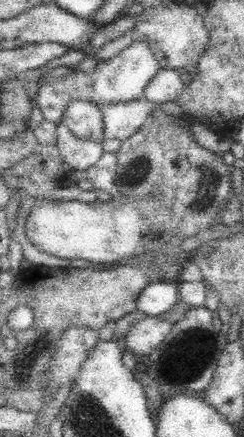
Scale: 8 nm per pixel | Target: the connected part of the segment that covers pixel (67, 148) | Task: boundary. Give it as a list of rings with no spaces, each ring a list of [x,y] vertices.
[[[63,123],[57,125],[57,147],[59,147],[59,153],[65,161],[65,165],[71,167],[73,171],[89,169],[105,153],[103,143],[89,141],[89,139],[79,139]]]

